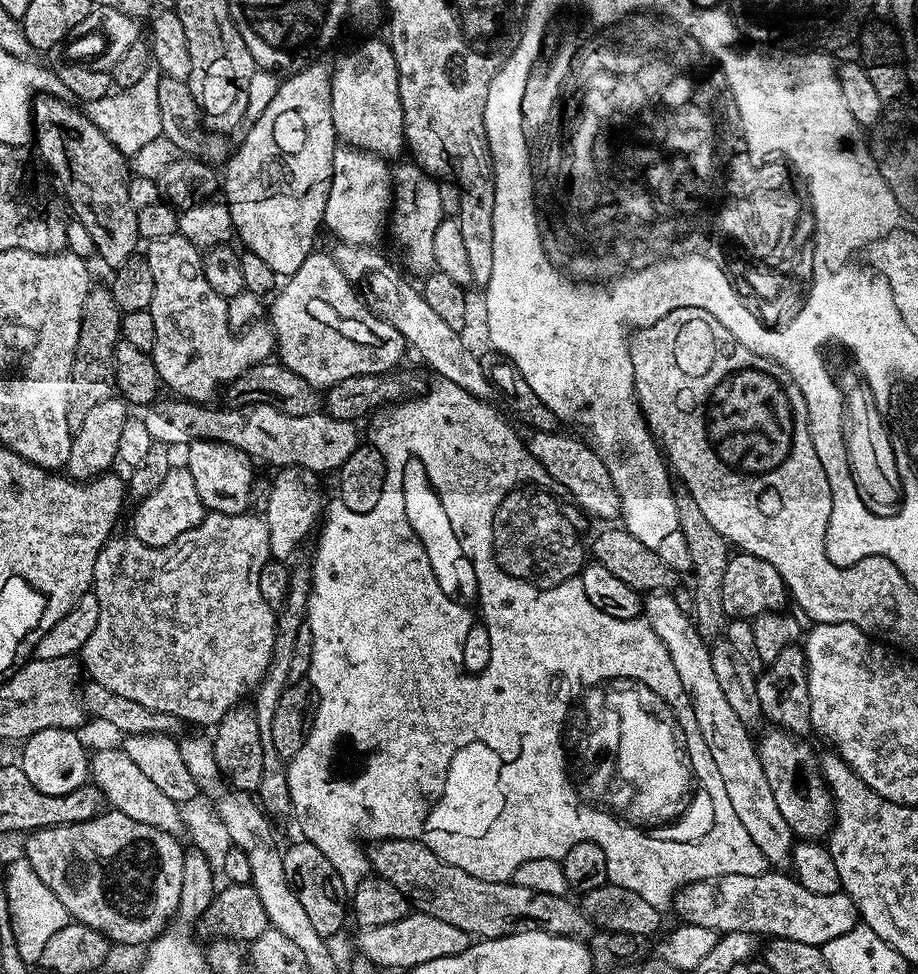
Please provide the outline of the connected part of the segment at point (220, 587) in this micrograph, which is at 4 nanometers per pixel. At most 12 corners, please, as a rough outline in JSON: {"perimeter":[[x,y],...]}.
{"perimeter":[[259,515],[92,575],[95,683],[219,724],[274,654]]}

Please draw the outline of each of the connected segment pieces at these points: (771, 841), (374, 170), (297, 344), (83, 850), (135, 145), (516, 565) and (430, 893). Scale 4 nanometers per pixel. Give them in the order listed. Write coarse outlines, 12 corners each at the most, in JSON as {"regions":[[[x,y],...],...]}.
{"regions":[[[668,592],[642,612],[688,691],[730,806],[773,869],[794,856],[757,741]],[[337,147],[323,227],[376,246],[394,176],[383,159]],[[327,251],[271,297],[279,363],[317,390],[406,353]],[[115,810],[37,828],[23,855],[75,923],[147,945],[186,848]],[[159,71],[86,105],[125,158],[161,139]],[[540,486],[511,489],[492,519],[503,572],[539,588],[577,579],[575,526]],[[377,840],[375,875],[469,937],[584,938],[568,896],[450,866],[417,840]]]}

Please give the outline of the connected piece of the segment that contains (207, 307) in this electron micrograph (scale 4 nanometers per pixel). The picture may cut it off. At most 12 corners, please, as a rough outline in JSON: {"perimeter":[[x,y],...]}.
{"perimeter":[[147,241],[150,353],[177,397],[209,403],[251,367],[201,249]]}

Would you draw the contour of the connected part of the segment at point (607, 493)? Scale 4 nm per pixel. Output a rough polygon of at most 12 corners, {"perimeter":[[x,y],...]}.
{"perimeter":[[533,431],[531,456],[586,513],[619,517],[604,460],[583,439]]}

